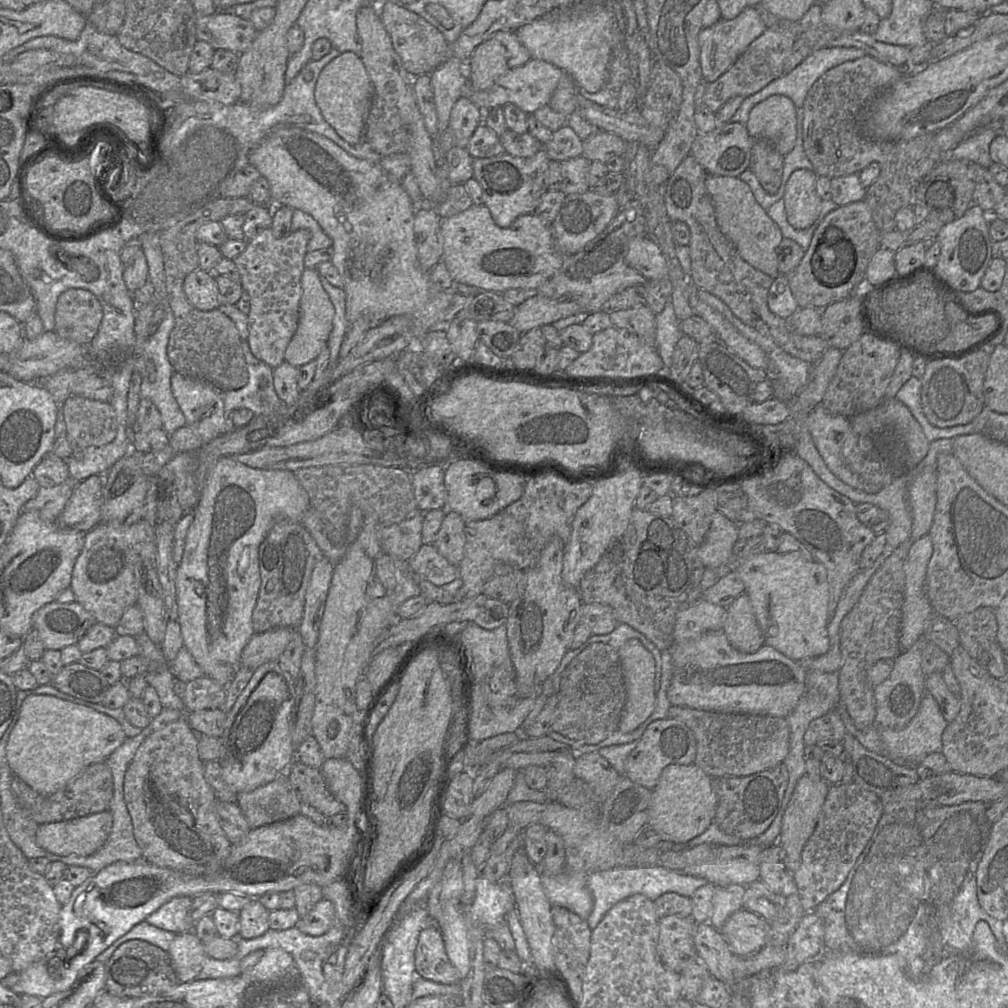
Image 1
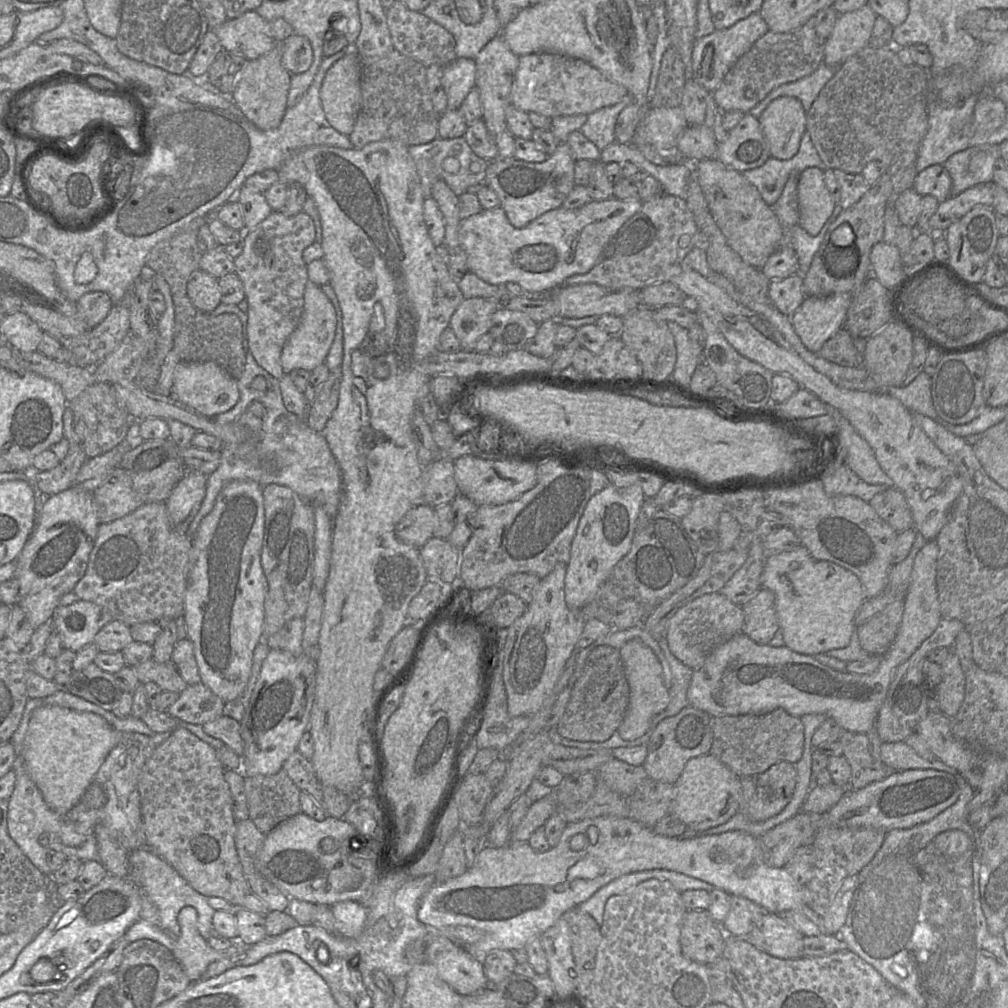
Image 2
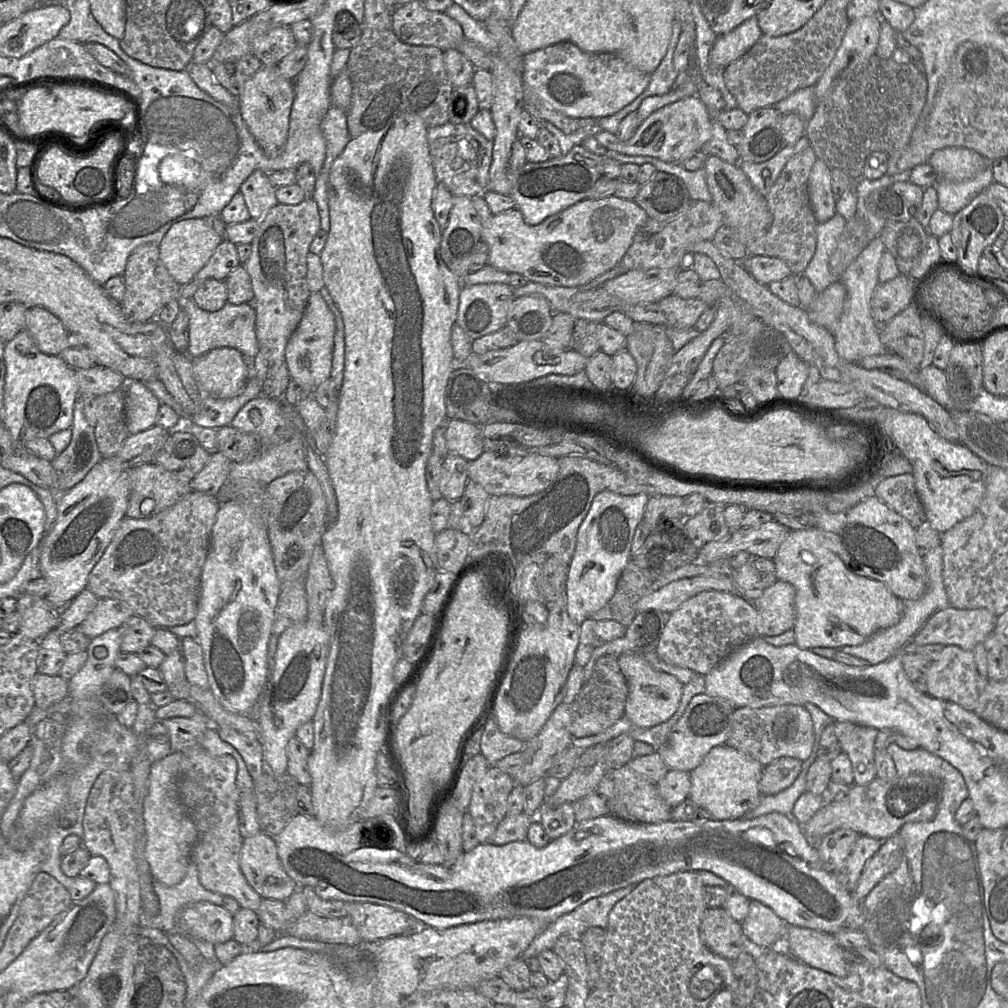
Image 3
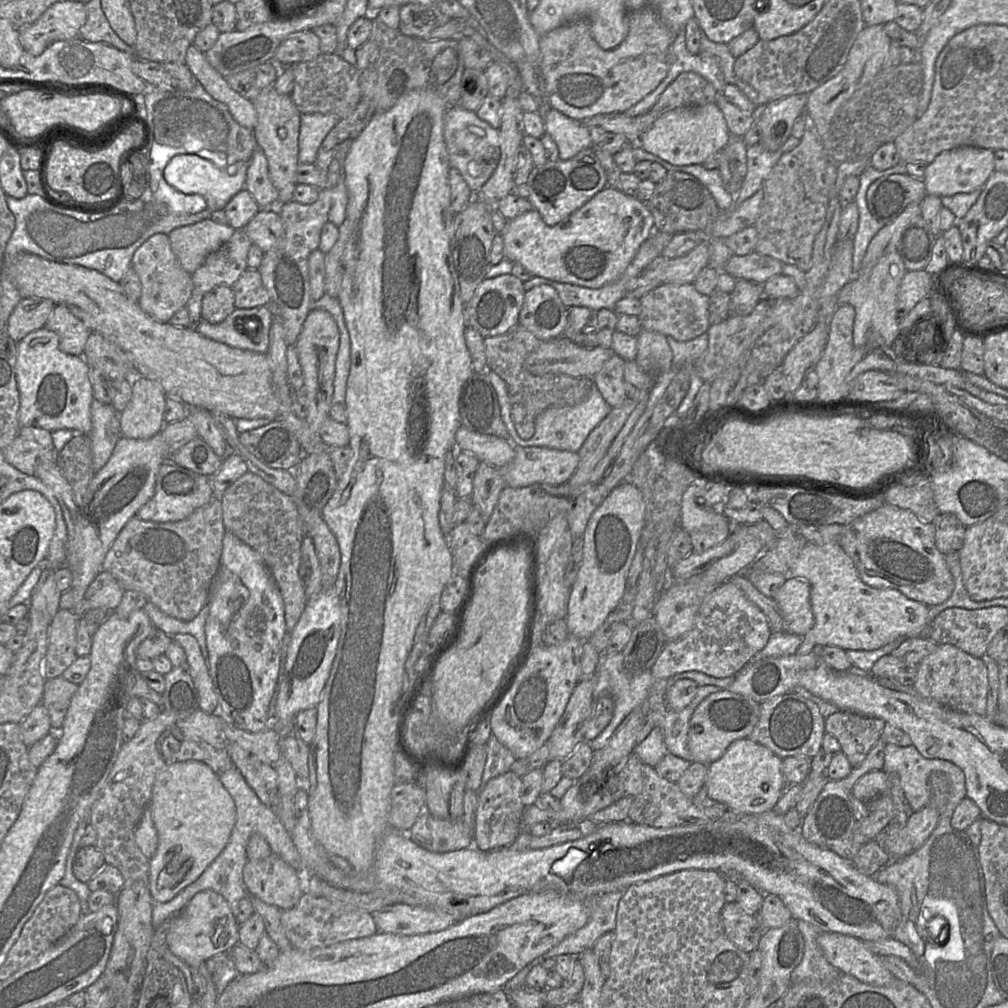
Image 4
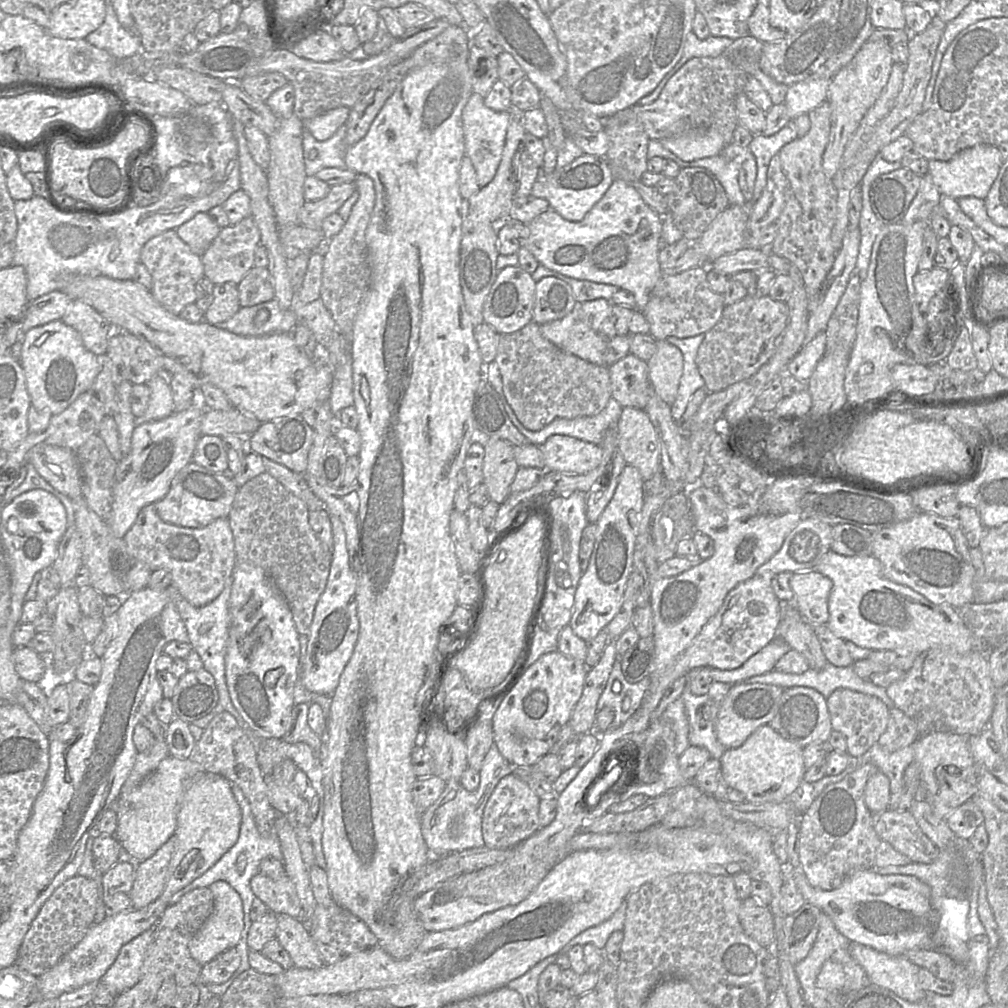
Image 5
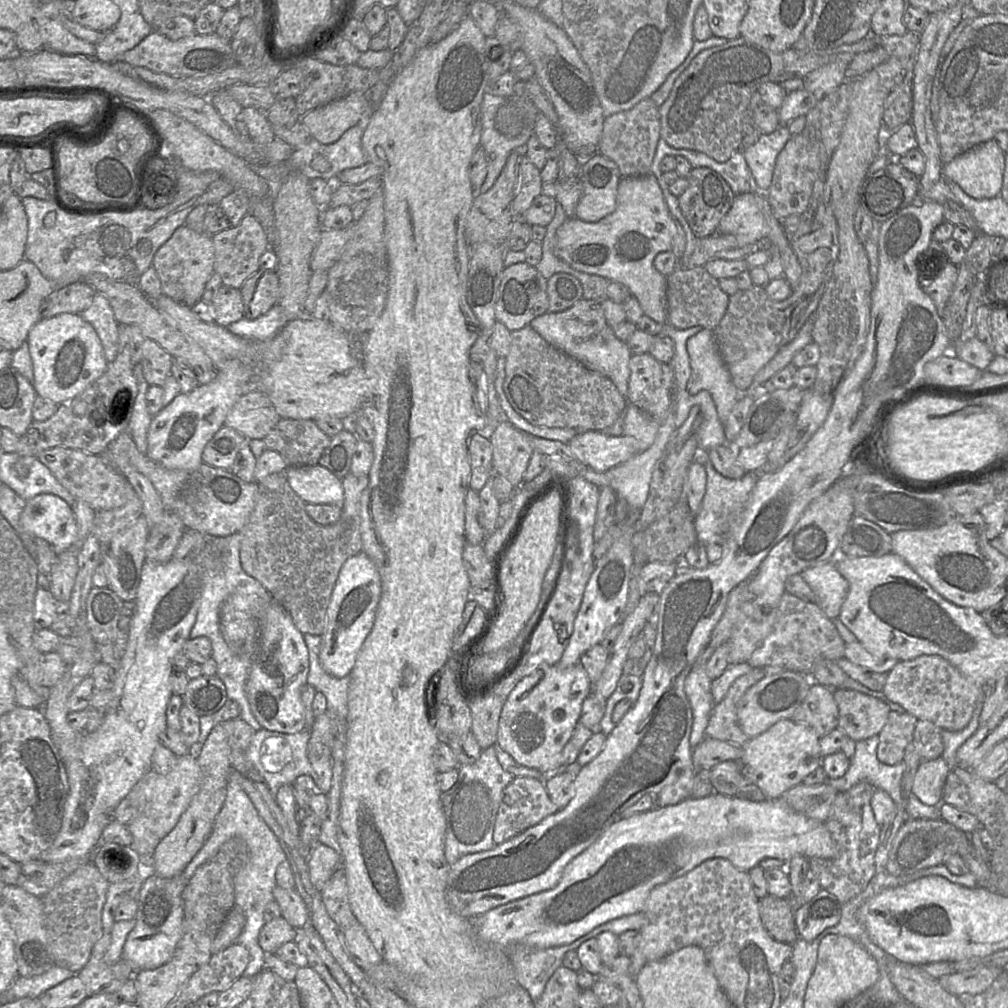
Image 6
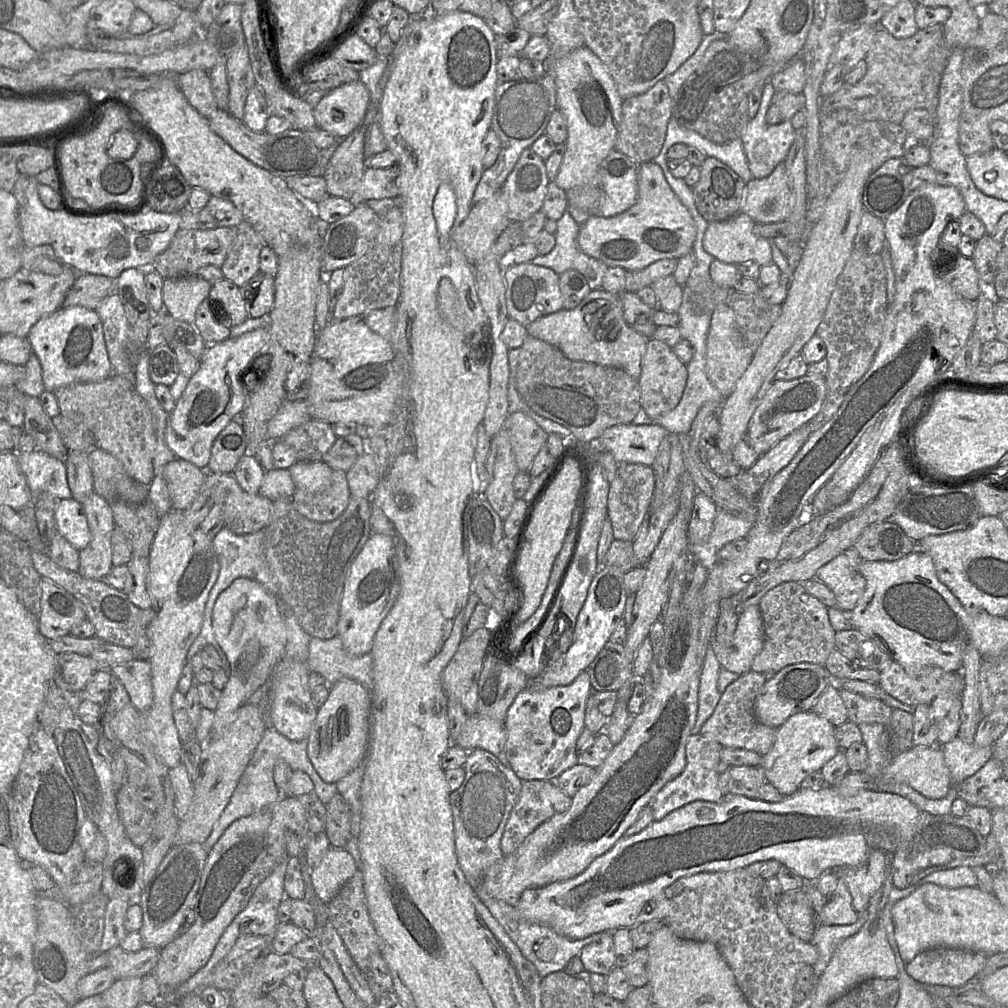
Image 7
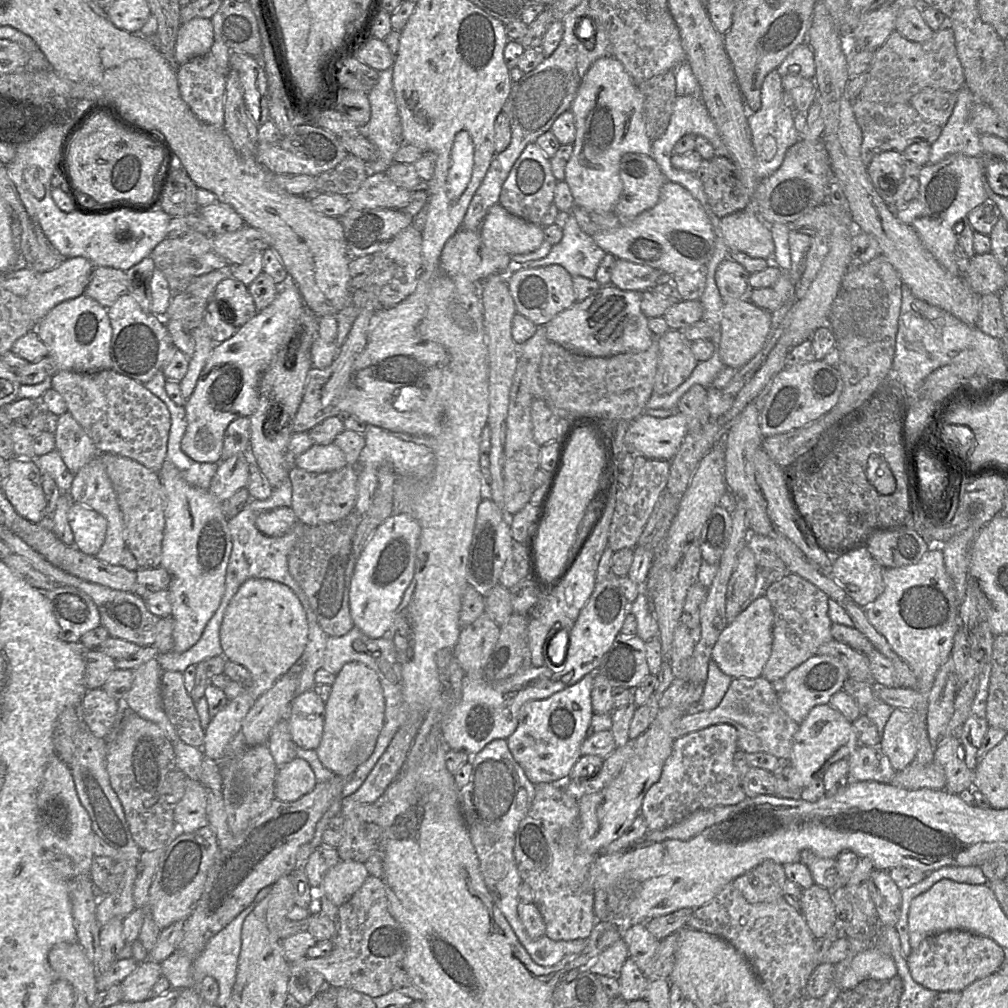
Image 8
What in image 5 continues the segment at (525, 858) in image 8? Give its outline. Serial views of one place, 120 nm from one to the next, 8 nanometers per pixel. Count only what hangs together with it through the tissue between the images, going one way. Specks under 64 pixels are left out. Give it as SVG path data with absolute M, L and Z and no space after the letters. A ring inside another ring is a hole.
M511 773L502 778L490 796L482 818L482 833L488 848L513 848L540 829L541 799L522 779Z

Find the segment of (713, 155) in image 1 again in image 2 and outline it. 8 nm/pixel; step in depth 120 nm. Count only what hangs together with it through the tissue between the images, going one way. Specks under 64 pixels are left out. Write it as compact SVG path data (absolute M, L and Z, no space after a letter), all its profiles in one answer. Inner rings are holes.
M745 114L740 122L728 131L727 139L718 143L716 153L716 160L741 173L763 165L770 157L770 150L759 119L751 114Z

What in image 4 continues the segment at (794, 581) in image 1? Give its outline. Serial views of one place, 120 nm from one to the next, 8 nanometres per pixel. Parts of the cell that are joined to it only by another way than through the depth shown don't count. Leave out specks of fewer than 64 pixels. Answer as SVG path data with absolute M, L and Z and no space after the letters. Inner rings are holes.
M806 543L787 577L804 578L811 584L813 627L802 636L796 653L811 654L816 645L838 646L844 650L878 649L899 637L922 636L930 621L929 607L900 591L865 584L851 557L837 543Z

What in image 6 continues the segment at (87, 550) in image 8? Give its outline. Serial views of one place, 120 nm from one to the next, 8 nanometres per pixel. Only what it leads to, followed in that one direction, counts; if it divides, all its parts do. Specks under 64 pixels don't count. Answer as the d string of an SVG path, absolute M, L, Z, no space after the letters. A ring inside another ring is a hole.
M42 493L27 499L20 524L27 534L46 540L57 555L78 544L72 508L57 495Z

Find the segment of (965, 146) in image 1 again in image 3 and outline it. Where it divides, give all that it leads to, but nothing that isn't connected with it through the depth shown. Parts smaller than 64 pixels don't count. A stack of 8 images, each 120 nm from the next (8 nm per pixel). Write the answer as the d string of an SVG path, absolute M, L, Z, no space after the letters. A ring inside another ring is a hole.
M991 163L970 179L962 181L939 179L934 186L937 192L938 206L944 212L954 216L992 182L993 169Z

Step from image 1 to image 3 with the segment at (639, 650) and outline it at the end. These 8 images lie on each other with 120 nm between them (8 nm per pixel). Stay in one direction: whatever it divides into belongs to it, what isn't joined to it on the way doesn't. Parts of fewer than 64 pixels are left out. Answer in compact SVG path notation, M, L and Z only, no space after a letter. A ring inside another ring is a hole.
M623 653L618 663L628 686L625 716L636 727L651 728L671 718L677 711L683 685L674 676L656 670L643 657L634 653Z

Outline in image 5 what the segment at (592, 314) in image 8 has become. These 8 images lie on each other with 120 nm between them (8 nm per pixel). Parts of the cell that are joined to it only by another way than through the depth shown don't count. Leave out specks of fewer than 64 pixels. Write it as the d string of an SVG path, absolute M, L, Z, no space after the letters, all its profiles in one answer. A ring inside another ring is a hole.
M576 302L574 309L565 317L547 322L545 324L541 324L540 331L546 339L548 339L550 342L552 342L561 350L571 353L592 364L599 365L599 366L607 366L607 363L605 360L605 351L606 351L607 342L598 334L597 331L591 328L590 324L586 320L586 317L583 311L579 308L580 303L582 302Z

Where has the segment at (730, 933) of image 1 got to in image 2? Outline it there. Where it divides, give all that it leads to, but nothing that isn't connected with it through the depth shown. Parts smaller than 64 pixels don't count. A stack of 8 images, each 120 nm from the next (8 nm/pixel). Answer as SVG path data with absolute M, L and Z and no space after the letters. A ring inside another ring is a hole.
M765 912L746 939L774 957L798 959L803 955L804 936L781 915Z

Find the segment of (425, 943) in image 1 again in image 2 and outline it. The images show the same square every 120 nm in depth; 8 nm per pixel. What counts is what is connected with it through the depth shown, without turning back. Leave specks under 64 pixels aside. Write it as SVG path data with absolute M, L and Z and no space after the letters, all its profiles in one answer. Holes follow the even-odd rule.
M435 937L429 942L425 961L432 964L440 978L460 995L471 995L491 986L481 961L473 958L460 945L444 937Z

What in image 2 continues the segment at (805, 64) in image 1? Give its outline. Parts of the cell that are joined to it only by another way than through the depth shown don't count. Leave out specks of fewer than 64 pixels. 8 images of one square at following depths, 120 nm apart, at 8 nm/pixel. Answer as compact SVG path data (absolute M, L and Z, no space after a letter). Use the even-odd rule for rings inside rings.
M824 62L810 75L793 82L782 84L773 89L768 95L753 107L747 114L759 118L761 113L776 98L781 96L792 96L797 98L805 112L809 111L813 102L826 83L832 78L836 69Z

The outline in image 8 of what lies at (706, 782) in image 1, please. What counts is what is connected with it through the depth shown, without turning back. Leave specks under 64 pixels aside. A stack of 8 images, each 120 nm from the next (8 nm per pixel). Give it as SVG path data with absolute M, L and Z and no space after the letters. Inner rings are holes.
M829 704L812 708L794 735L788 766L796 774L796 783L804 788L814 778L822 777L826 769L833 763L847 759L859 746L852 722Z

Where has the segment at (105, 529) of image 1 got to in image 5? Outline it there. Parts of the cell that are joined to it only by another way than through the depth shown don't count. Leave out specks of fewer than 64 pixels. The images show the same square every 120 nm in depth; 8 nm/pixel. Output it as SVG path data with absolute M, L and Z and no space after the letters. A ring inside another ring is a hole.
M151 503L139 511L123 539L133 560L143 562L152 571L166 570L171 578L170 587L180 598L197 607L221 593L236 563L233 533L226 517L201 528L178 526L163 521Z

